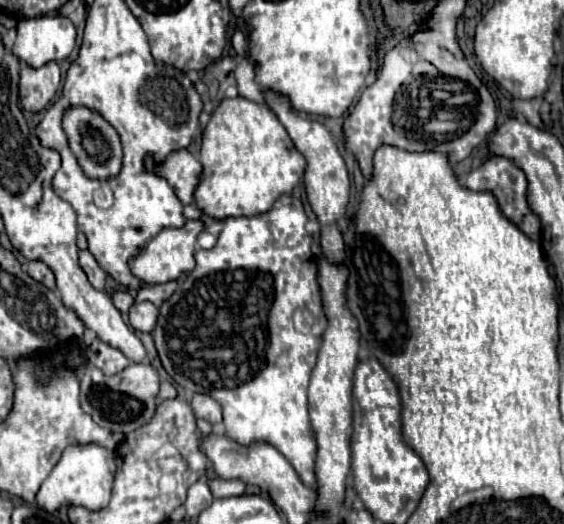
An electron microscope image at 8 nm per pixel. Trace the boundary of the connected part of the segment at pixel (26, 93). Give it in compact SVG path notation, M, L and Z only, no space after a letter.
M57 62L43 64L41 68L29 68L27 64L21 64L21 80L19 80L21 106L29 112L43 110L55 96L61 80L61 70Z

